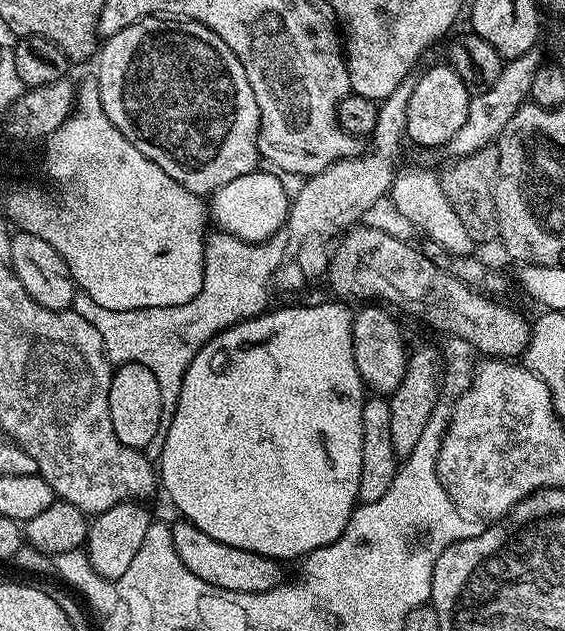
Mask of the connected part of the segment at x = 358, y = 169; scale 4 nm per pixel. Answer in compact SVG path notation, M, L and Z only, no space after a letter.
M412 78L402 81L398 90L394 90L394 94L387 96L380 104L378 126L374 126L370 137L372 153L369 156L364 156L365 154L351 156L348 160L340 160L337 164L330 165L326 170L307 177L298 194L291 197L286 225L290 258L285 259L284 263L277 268L274 277L275 283L280 283L286 291L296 292L299 288L306 287L308 280L316 280L319 276L321 279L327 273L333 254L334 241L337 237L347 232L349 228L359 225L367 217L370 206L374 206L374 202L378 202L378 198L391 193L392 181L398 175L396 159L400 156L400 143L405 143L408 134L406 130L406 106L410 102L410 94L414 94L415 85L416 80Z

